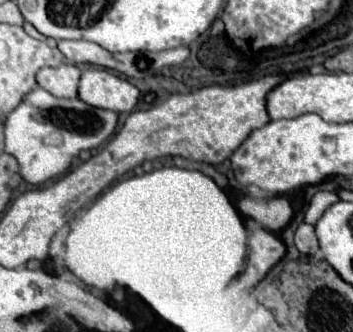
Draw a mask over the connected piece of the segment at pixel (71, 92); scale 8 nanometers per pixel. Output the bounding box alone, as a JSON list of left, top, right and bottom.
[37,63,81,99]

